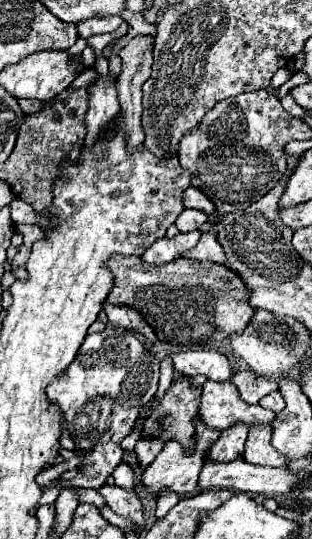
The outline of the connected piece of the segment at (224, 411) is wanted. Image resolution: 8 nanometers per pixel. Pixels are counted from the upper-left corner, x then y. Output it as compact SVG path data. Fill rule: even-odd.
M205 382L199 414L207 426L213 428L229 428L235 422L243 422L245 426L267 424L271 426L275 414L259 404L247 404L235 394L231 382Z

